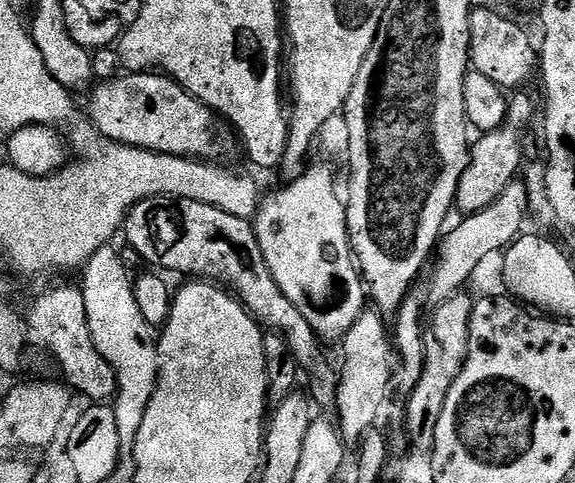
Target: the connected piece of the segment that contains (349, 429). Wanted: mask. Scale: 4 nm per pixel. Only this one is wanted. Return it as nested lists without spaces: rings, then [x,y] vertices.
[[[366,308],[354,320],[350,332],[342,339],[344,367],[338,370],[340,383],[336,393],[335,415],[338,429],[345,443],[356,444],[369,430],[377,425],[380,409],[388,398],[388,389],[394,386],[394,342],[390,337],[390,326],[385,315],[375,308]]]

